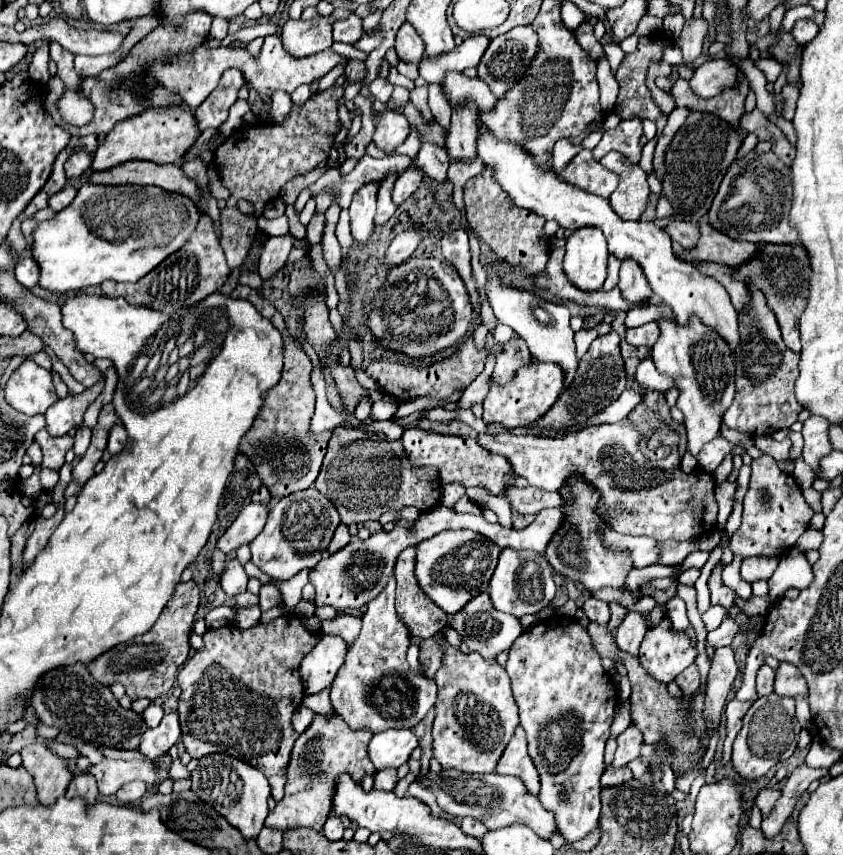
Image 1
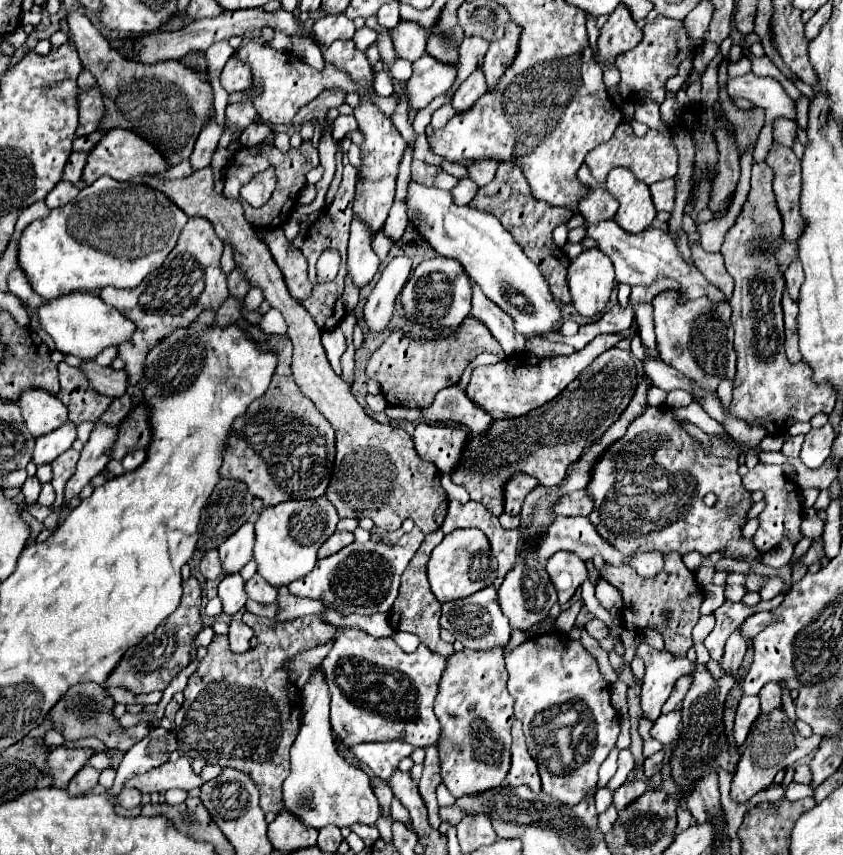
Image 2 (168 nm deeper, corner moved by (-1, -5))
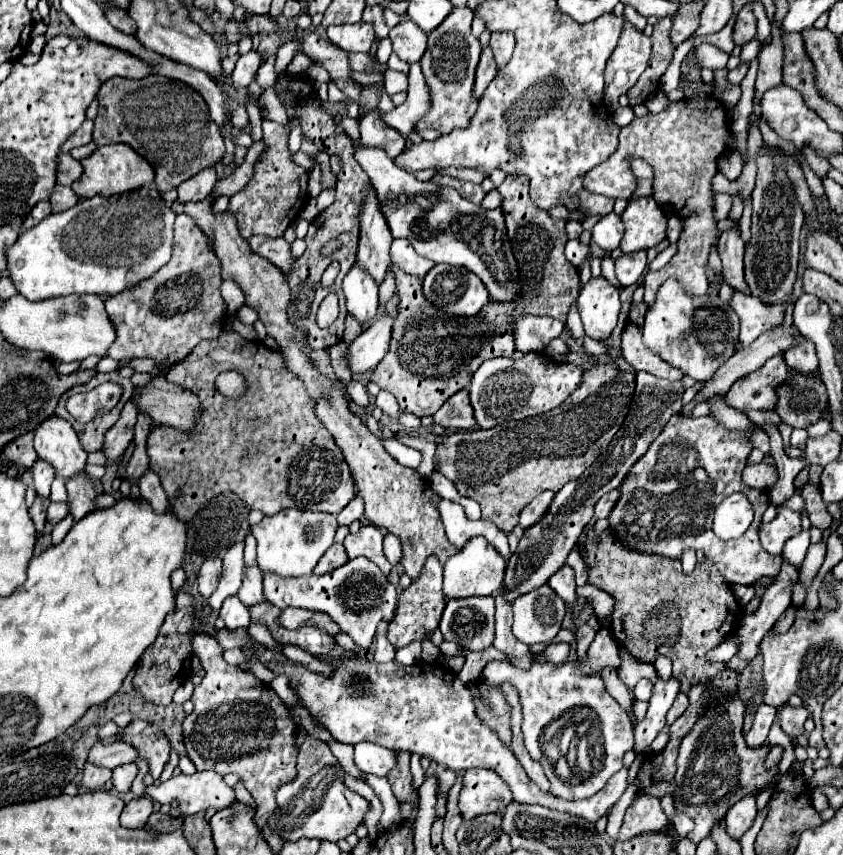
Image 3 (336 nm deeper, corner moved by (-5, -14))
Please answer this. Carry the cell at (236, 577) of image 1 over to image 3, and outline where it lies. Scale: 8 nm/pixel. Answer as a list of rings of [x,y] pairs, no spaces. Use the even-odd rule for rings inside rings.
[[[229,597],[221,611],[219,611],[219,617],[225,621],[225,627],[227,629],[239,629],[239,627],[247,627],[251,623],[251,617],[249,617],[249,609],[243,607],[243,603],[239,601],[239,597]]]

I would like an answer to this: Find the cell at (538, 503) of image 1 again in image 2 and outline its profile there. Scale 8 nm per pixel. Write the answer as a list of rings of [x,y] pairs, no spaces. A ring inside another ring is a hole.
[[[579,490],[571,496],[559,498],[559,502],[555,502],[551,510],[555,510],[555,514],[561,516],[589,516],[593,510],[593,500],[585,490]]]

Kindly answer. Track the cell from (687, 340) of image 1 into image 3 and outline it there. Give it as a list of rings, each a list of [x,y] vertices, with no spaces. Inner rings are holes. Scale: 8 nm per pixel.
[[[667,279],[655,297],[655,303],[645,313],[643,341],[667,363],[681,369],[685,375],[707,381],[735,353],[739,337],[739,317],[731,305],[713,297],[693,297],[679,287],[677,279]]]

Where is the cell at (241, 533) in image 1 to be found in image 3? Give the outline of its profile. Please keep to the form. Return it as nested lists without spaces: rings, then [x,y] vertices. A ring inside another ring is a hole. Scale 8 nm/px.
[[[235,543],[223,557],[223,573],[221,573],[221,579],[219,579],[219,587],[215,589],[215,593],[207,599],[209,607],[213,611],[221,609],[223,601],[231,595],[237,595],[239,587],[241,587],[241,581],[243,581],[243,567],[245,567],[245,561],[243,561],[243,543]]]

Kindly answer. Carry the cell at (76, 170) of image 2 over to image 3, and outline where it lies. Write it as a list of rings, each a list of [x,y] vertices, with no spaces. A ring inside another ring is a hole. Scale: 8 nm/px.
[[[61,153],[57,159],[57,183],[59,185],[71,185],[81,175],[83,167],[77,159],[73,159],[69,153]]]

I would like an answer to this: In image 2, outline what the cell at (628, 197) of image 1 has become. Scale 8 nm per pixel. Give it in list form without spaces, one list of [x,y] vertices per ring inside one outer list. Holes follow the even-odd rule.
[[[613,168],[607,176],[605,186],[619,202],[615,222],[623,230],[637,234],[651,224],[655,218],[655,206],[649,194],[649,186],[639,182],[631,170]]]

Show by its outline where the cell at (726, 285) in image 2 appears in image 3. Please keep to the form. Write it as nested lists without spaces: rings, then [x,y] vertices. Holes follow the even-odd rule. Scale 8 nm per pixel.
[[[733,293],[731,301],[733,311],[741,319],[741,343],[743,347],[749,347],[761,333],[771,331],[783,323],[783,305],[769,305],[753,295],[745,297],[743,293]]]

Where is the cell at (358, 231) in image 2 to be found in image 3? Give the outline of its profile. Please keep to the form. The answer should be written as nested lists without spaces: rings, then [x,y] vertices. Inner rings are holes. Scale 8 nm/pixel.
[[[355,265],[343,279],[343,293],[347,313],[361,325],[369,325],[379,311],[377,283],[361,267]]]

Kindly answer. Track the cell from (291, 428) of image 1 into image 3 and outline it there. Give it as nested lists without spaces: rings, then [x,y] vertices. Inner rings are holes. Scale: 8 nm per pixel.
[[[223,331],[219,339],[201,341],[185,361],[173,365],[167,379],[199,395],[203,411],[203,417],[191,433],[181,433],[179,429],[159,425],[151,429],[147,439],[151,469],[159,473],[163,489],[169,501],[173,501],[175,513],[179,515],[179,519],[183,519],[183,523],[191,521],[205,501],[225,491],[239,495],[239,499],[245,501],[251,509],[259,509],[265,515],[275,515],[281,509],[289,507],[335,515],[355,497],[355,479],[351,475],[351,469],[347,467],[331,433],[315,417],[315,399],[311,399],[303,383],[299,383],[299,379],[295,379],[295,375],[287,371],[287,365],[283,363],[283,355],[279,355],[279,351],[271,351],[265,345],[245,341],[239,333]],[[231,369],[245,375],[249,385],[247,393],[237,401],[223,397],[219,391],[215,391],[213,385],[219,373]],[[289,433],[305,435],[305,441],[283,441],[281,437],[289,437]]]

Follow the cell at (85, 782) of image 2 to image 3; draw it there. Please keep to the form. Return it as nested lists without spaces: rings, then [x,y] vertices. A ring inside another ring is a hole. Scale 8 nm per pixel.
[[[87,763],[85,765],[83,779],[81,779],[81,785],[87,787],[87,789],[99,789],[99,787],[105,785],[107,779],[111,779],[111,769],[105,769],[105,767],[97,767],[93,763]]]

